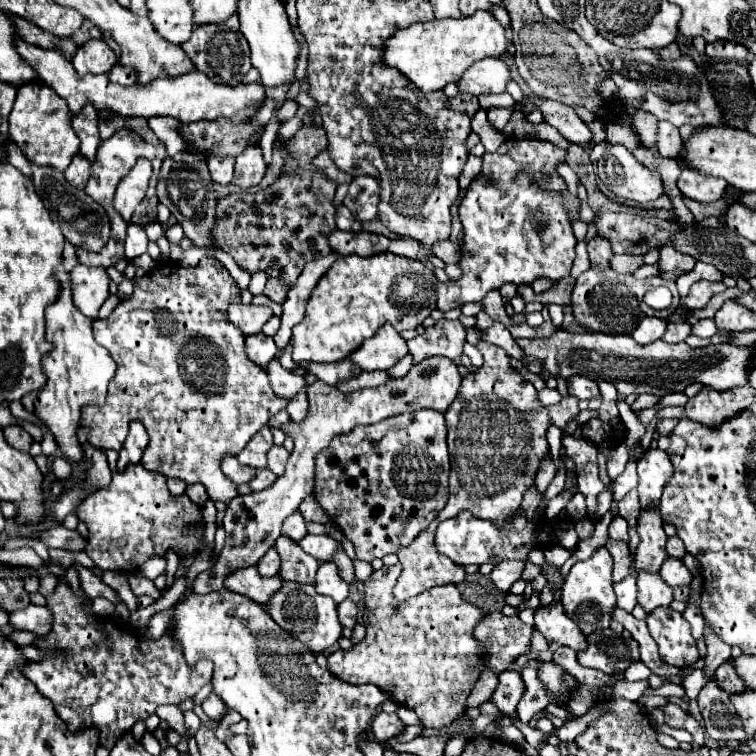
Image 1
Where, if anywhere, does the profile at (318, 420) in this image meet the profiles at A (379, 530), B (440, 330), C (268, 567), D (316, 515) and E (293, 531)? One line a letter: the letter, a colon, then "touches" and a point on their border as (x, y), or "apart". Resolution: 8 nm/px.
A: touches (366, 424)
B: touches (438, 355)
C: touches (264, 554)
D: touches (302, 500)
E: touches (285, 520)

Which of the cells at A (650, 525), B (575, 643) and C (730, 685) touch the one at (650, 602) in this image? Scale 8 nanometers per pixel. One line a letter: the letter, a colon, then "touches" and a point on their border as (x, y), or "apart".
A: touches (646, 571)
B: apart
C: apart

